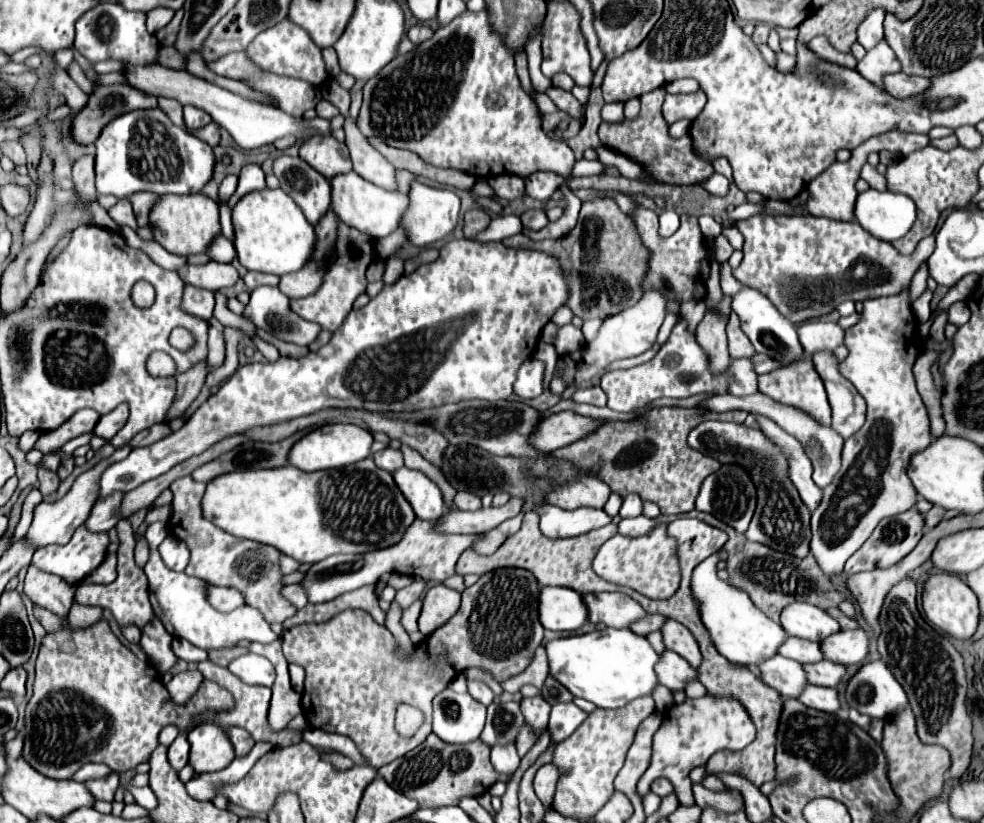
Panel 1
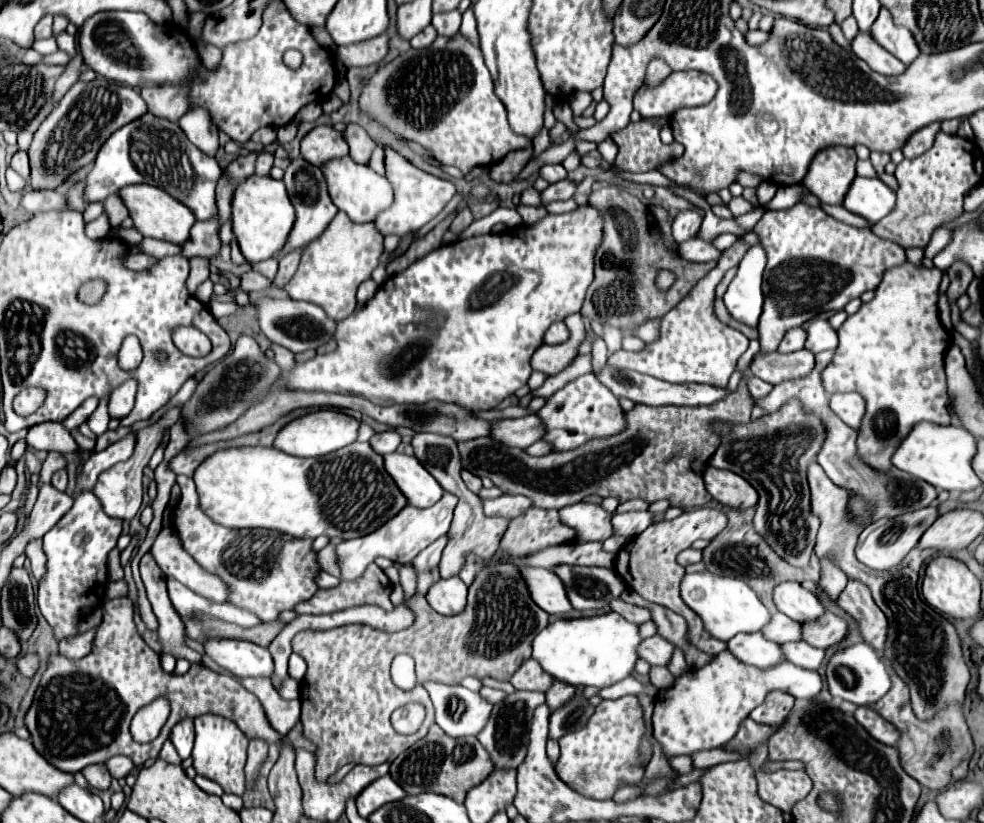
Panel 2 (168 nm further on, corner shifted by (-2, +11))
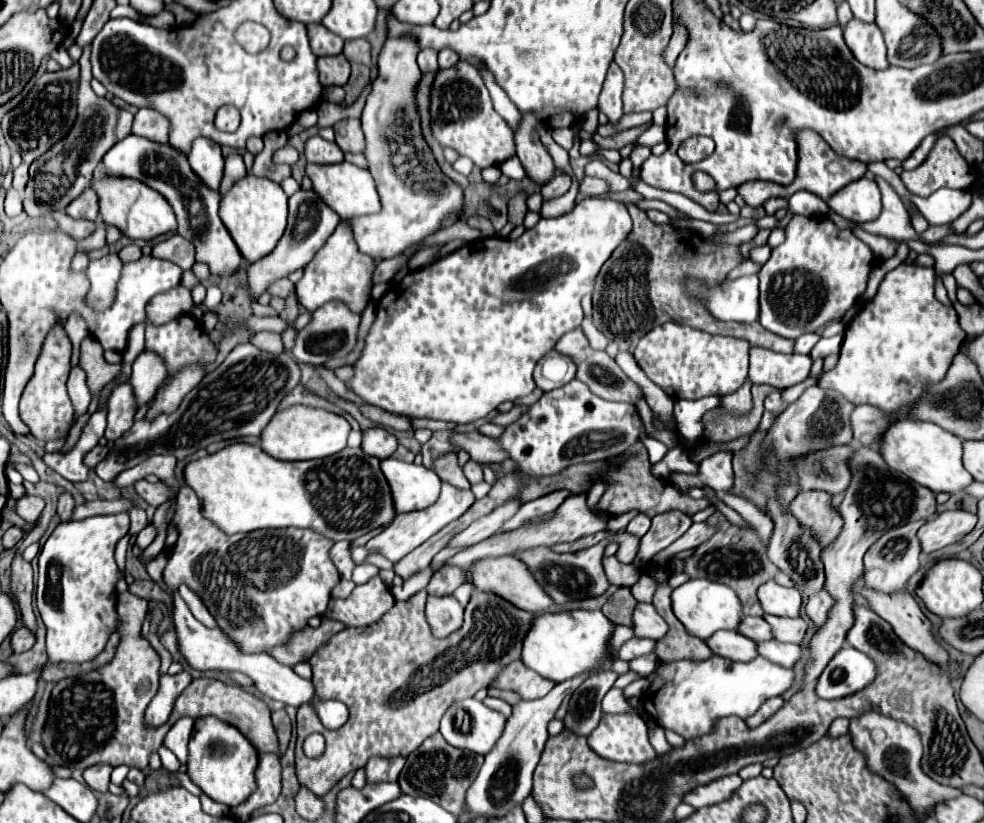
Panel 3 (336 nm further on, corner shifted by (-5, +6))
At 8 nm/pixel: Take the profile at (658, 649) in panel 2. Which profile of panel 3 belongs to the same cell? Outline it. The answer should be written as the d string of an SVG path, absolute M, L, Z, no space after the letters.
M639 637L629 639L627 643L621 645L617 657L623 661L631 661L641 655L651 655L651 653L655 653L655 643L657 641L653 641L653 639L639 639Z

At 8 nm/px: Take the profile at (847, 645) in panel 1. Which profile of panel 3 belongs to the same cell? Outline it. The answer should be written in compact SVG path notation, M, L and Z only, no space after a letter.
M765 615L767 623L773 627L773 637L781 643L803 643L803 637L807 633L809 623L801 617L789 619L789 617L775 617Z

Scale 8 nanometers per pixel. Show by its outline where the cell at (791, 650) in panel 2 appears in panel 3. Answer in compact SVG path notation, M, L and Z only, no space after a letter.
M763 641L757 643L757 649L761 651L759 655L781 665L781 667L793 667L801 657L803 657L803 649L801 645L793 645L793 643L779 643L779 641Z

